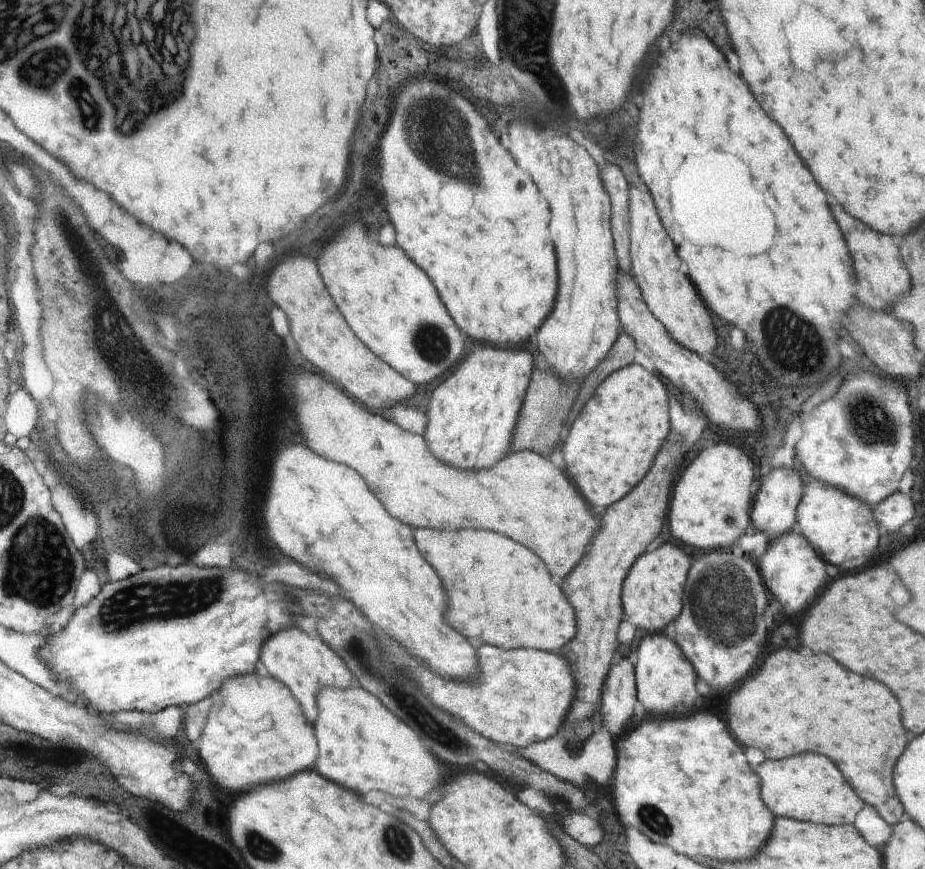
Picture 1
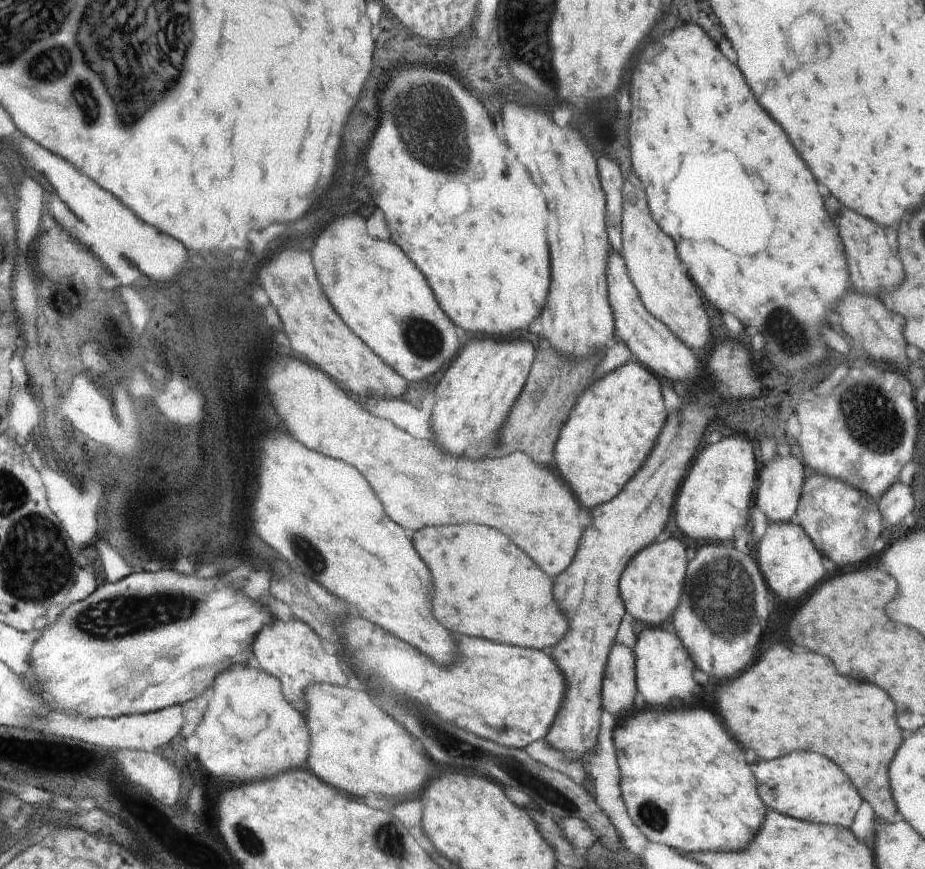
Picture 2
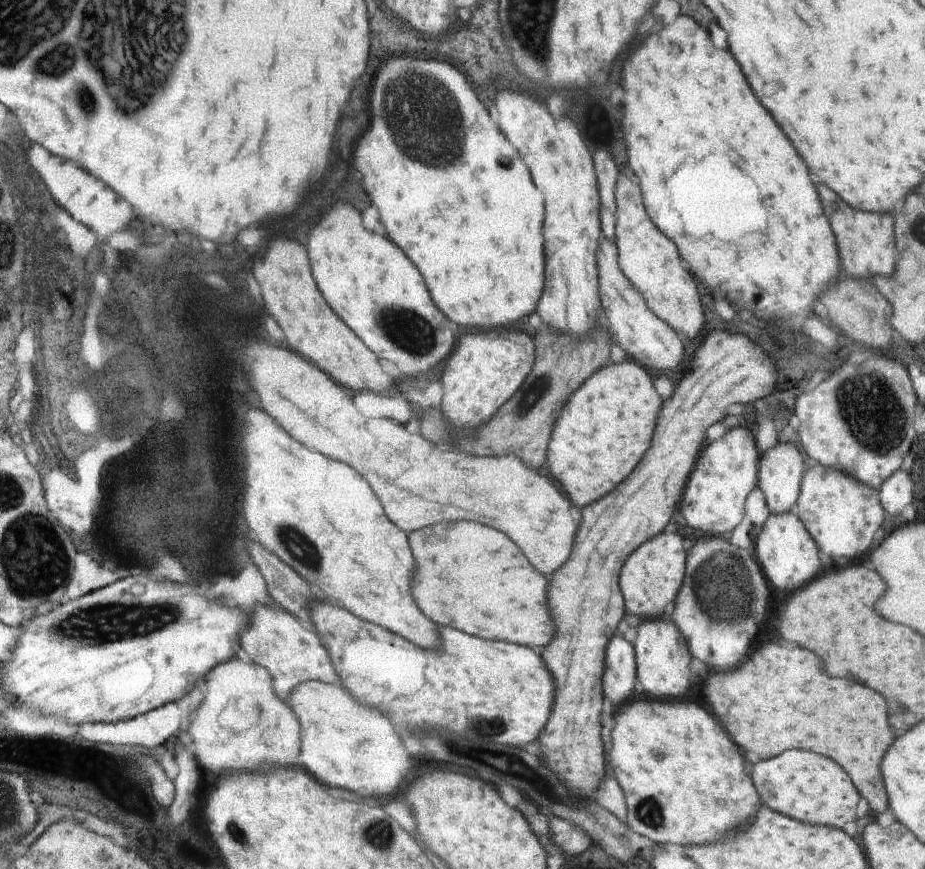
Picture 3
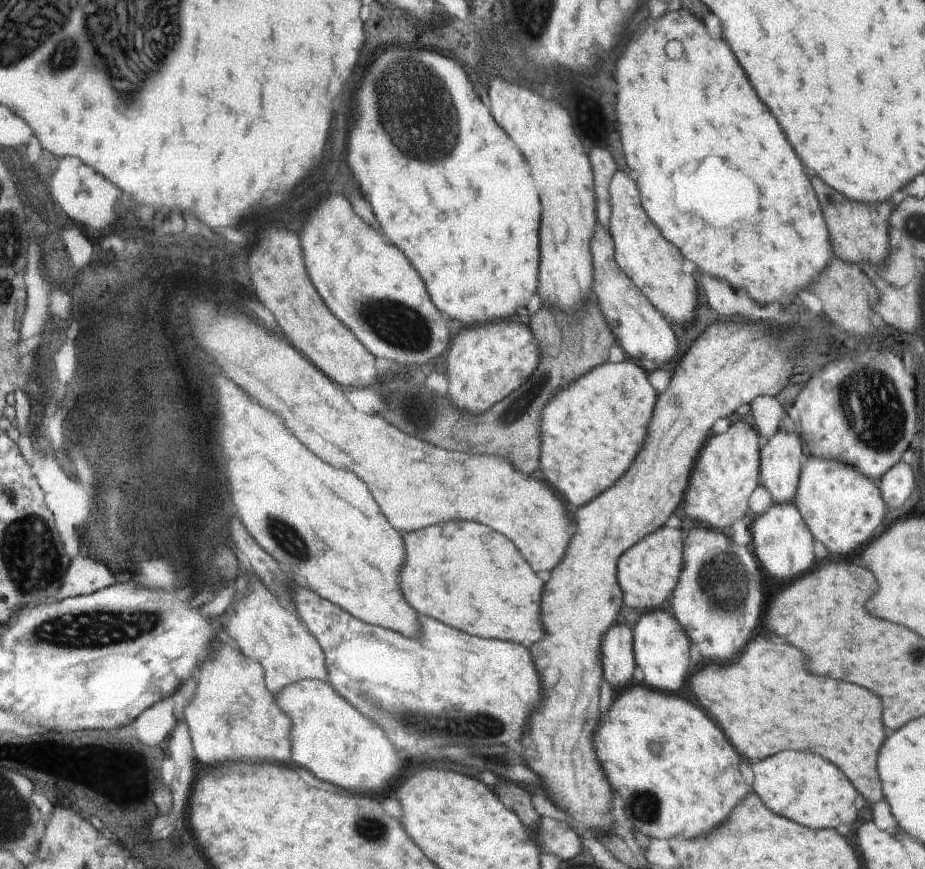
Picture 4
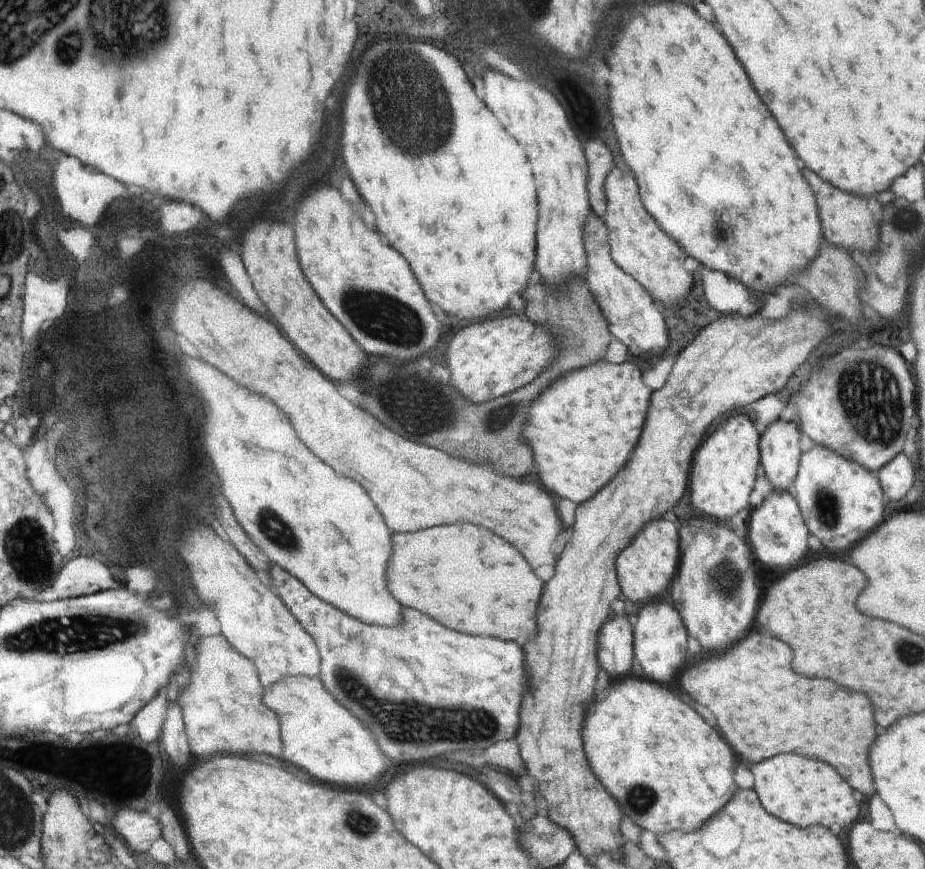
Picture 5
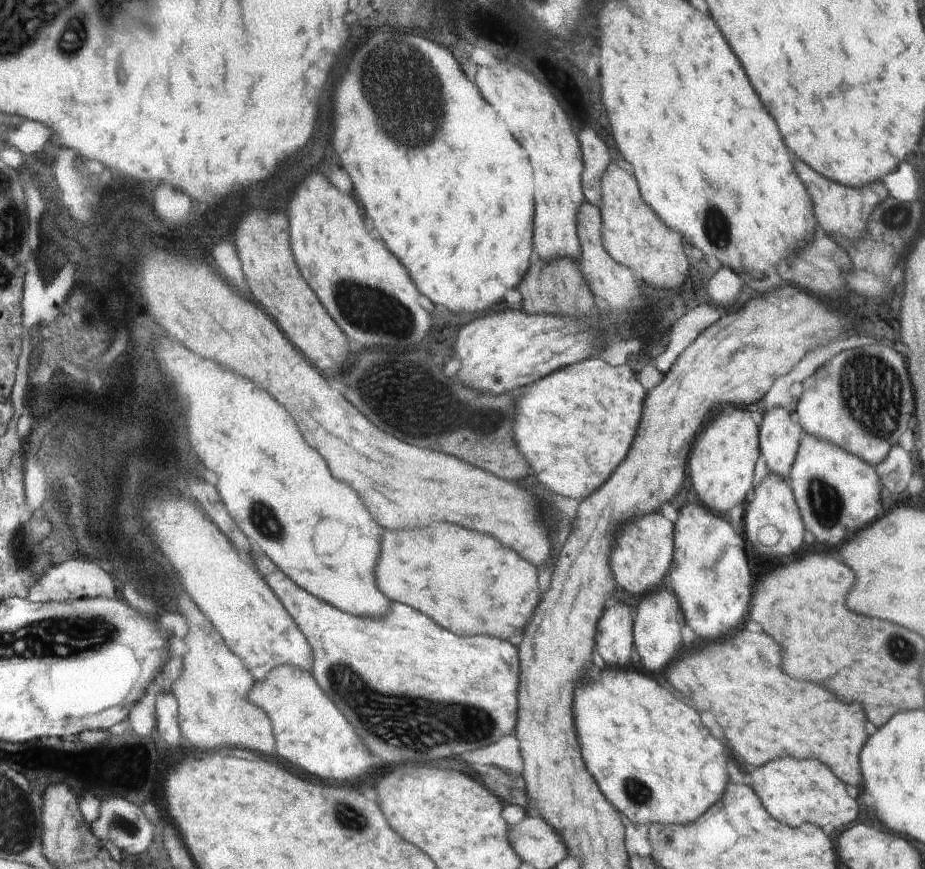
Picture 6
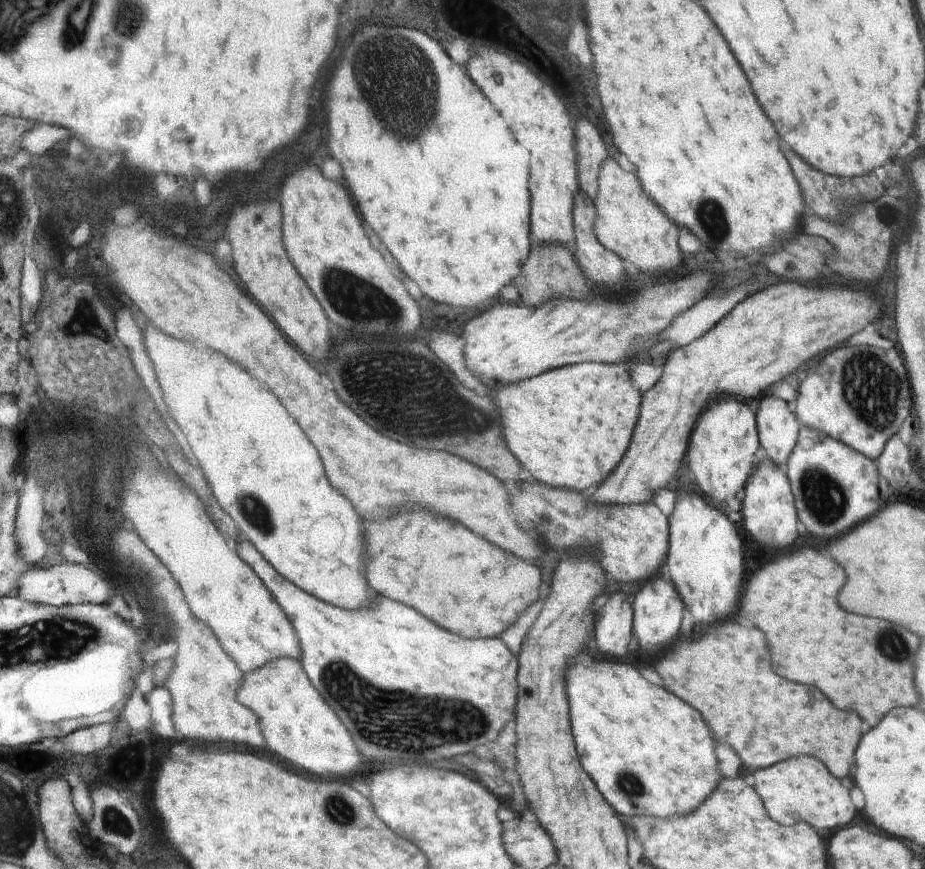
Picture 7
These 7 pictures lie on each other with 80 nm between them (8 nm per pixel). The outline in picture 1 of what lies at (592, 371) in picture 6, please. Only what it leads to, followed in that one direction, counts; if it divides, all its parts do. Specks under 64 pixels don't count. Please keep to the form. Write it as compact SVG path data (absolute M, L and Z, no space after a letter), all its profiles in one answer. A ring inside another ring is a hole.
M632 362L607 376L604 382L598 385L595 395L582 407L575 421L572 421L566 438L562 440L561 462L576 482L576 486L580 487L584 498L588 499L588 504L597 517L604 509L610 508L624 498L648 472L670 430L671 420L668 420L668 411L670 411L668 396L660 378L656 378L654 372L650 374L650 371Z

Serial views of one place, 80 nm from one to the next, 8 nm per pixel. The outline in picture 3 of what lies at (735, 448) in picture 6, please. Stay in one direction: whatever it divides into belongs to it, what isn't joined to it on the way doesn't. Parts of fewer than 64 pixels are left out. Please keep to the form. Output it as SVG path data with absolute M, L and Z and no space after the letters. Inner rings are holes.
M738 426L719 440L709 442L695 469L691 485L685 494L685 502L681 504L686 524L704 530L706 534L712 532L712 528L716 532L726 532L735 528L744 518L747 494L756 482L756 474L759 474L758 452L750 430Z

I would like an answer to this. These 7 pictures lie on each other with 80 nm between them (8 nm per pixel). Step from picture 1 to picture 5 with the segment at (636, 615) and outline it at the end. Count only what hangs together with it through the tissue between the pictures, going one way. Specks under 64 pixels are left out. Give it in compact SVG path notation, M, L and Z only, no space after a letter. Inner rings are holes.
M656 519L647 522L643 529L632 538L630 544L619 554L619 583L625 598L642 604L660 598L660 592L670 584L679 567L679 528L671 521Z

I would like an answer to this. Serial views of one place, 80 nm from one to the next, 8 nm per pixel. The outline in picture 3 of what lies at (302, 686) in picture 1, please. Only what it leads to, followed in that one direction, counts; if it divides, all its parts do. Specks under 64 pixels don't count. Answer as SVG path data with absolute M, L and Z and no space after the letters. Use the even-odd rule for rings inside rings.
M256 605L251 611L248 611L251 623L239 636L239 646L251 656L254 663L270 671L274 679L275 693L286 703L287 698L294 692L295 686L304 681L325 681L333 684L339 682L339 676L336 674L335 667L332 666L331 657L318 634L314 630L302 628L300 621L288 611L281 607L274 608L274 605Z

